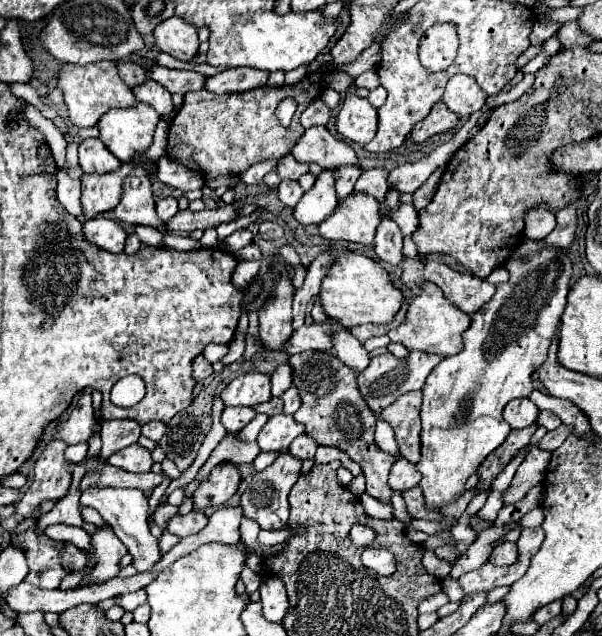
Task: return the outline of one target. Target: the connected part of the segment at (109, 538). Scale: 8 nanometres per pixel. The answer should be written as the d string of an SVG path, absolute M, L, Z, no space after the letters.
M112 527L106 529L98 529L92 535L92 547L94 547L94 557L96 557L96 567L92 573L88 573L84 577L84 581L106 581L118 575L120 567L118 561L122 555L126 555L126 547L120 539L116 539Z

